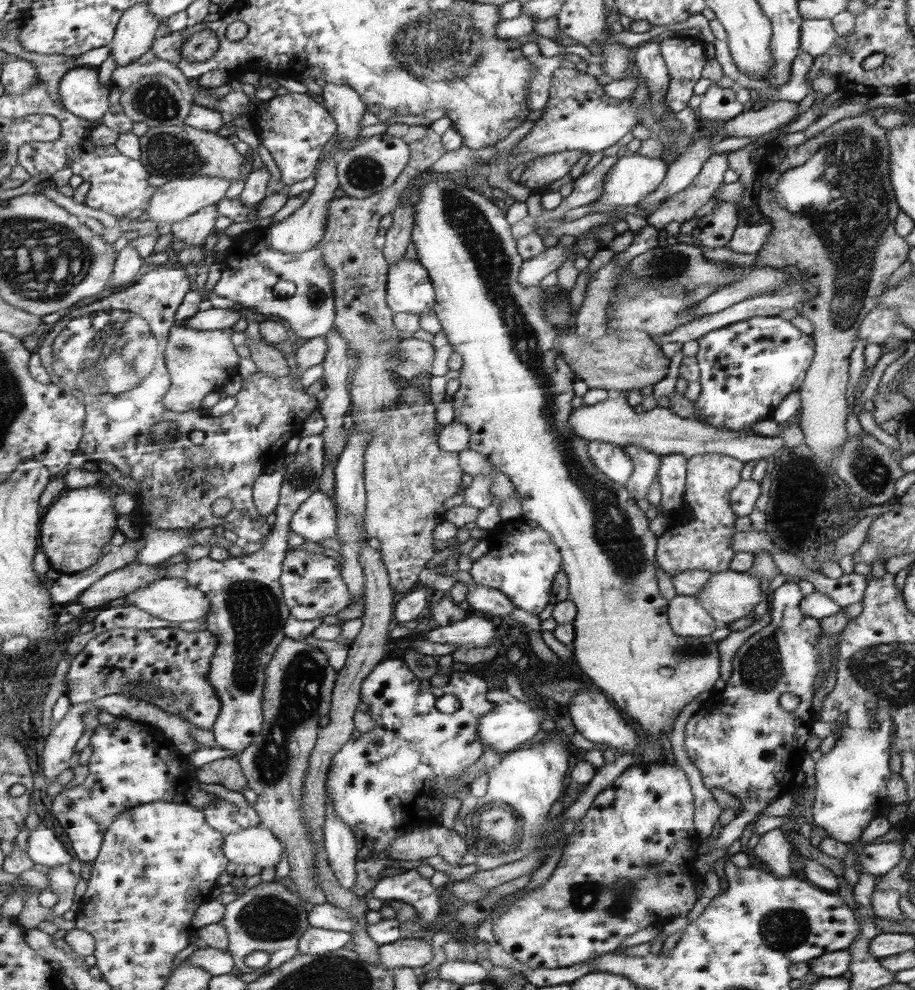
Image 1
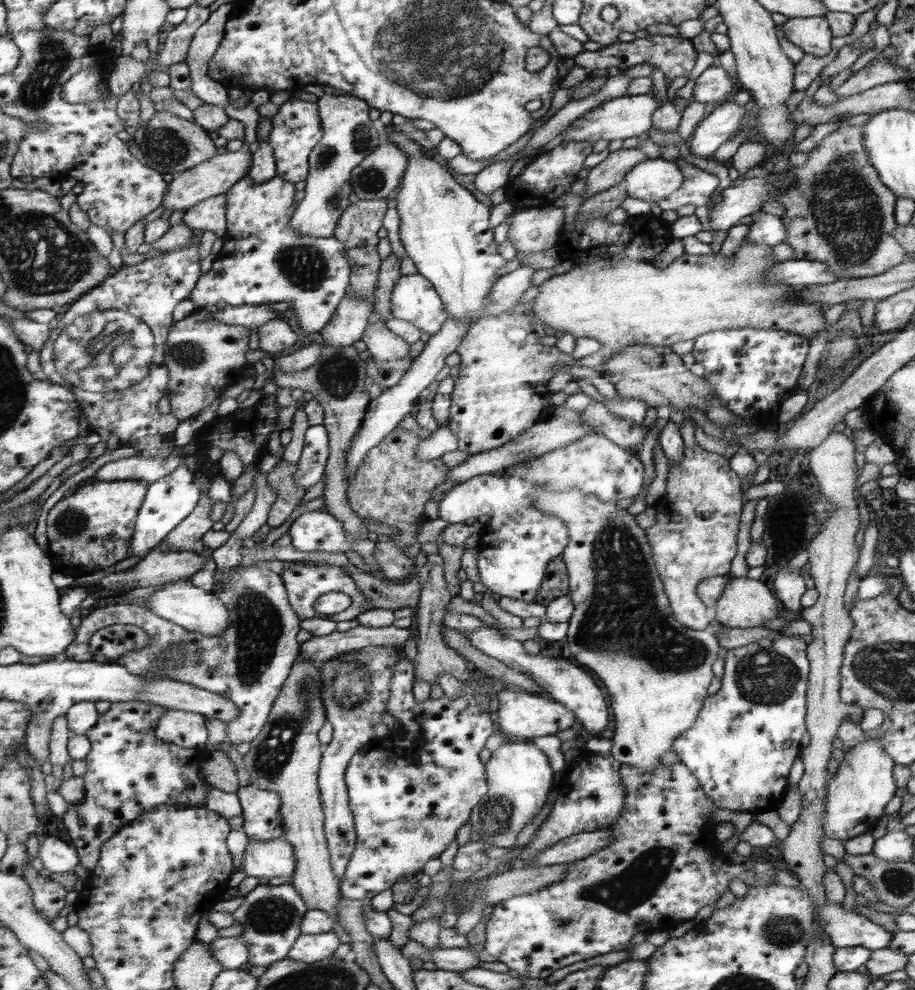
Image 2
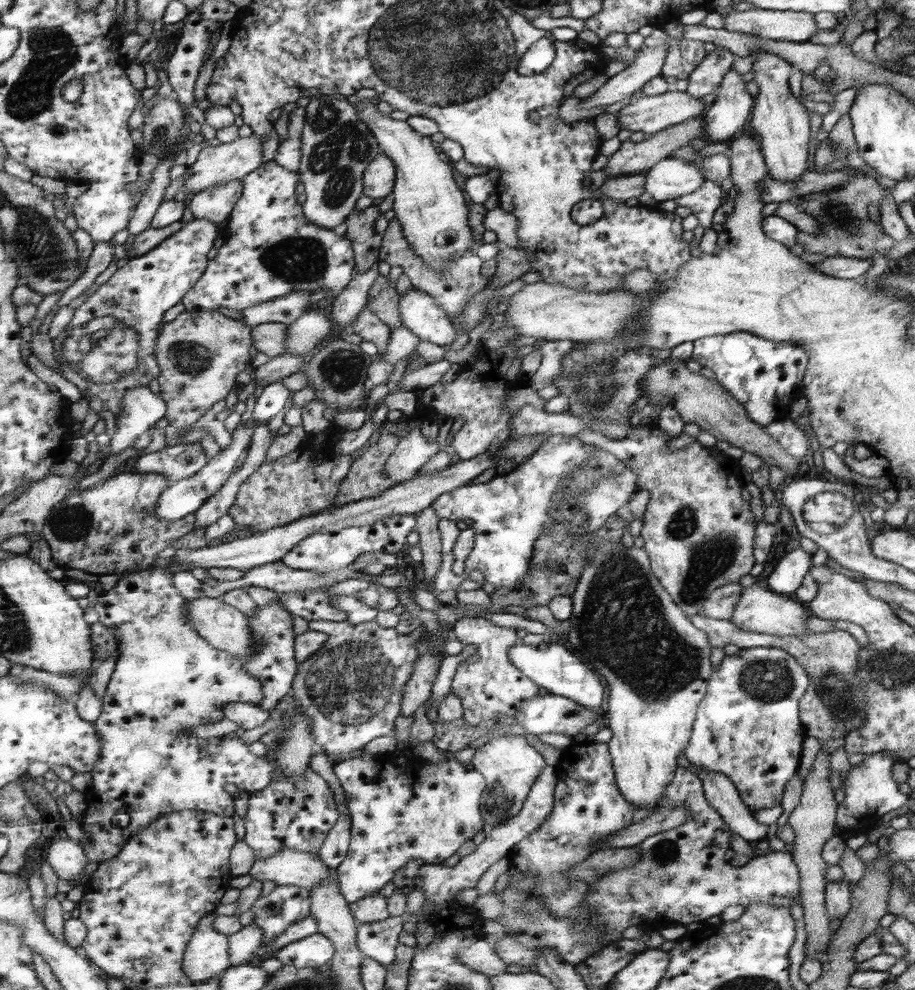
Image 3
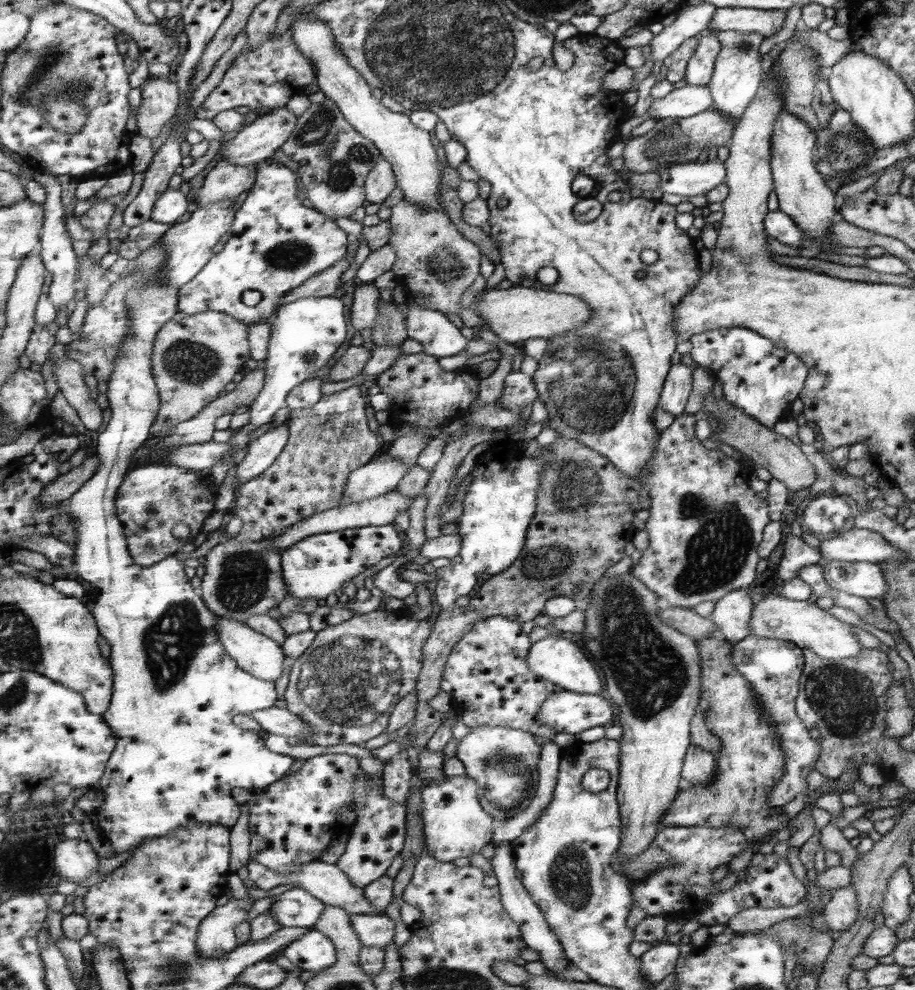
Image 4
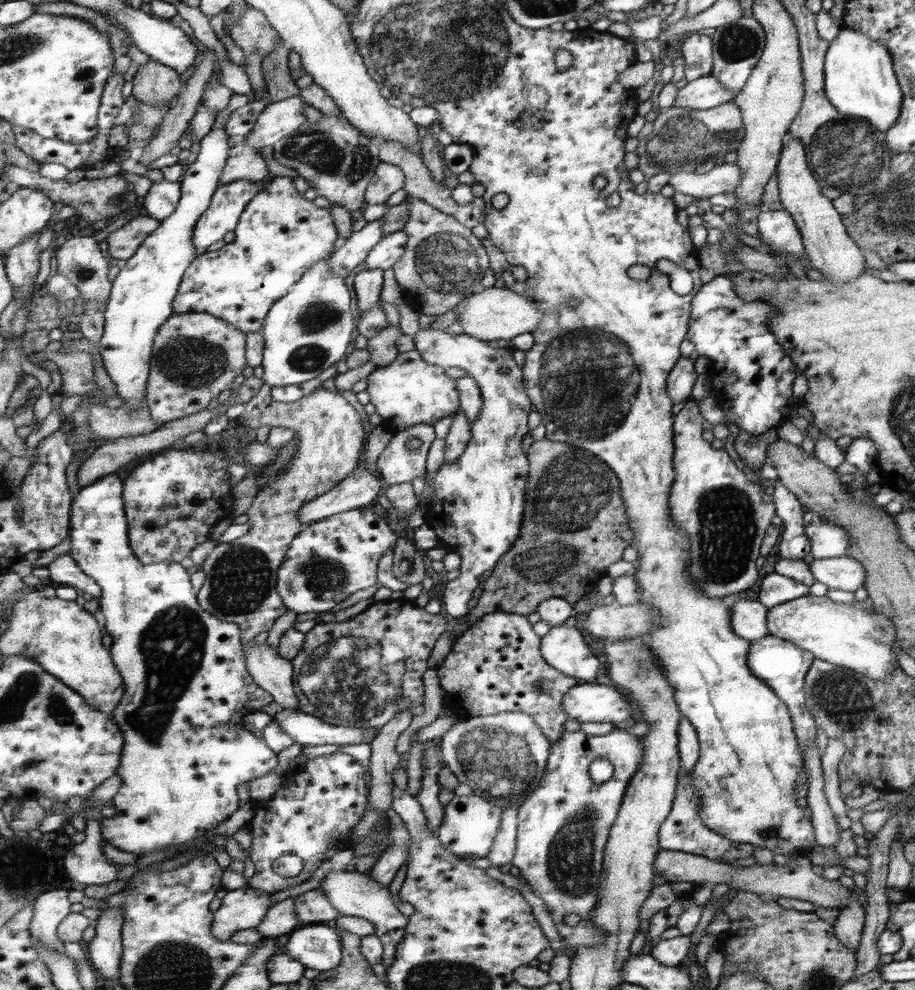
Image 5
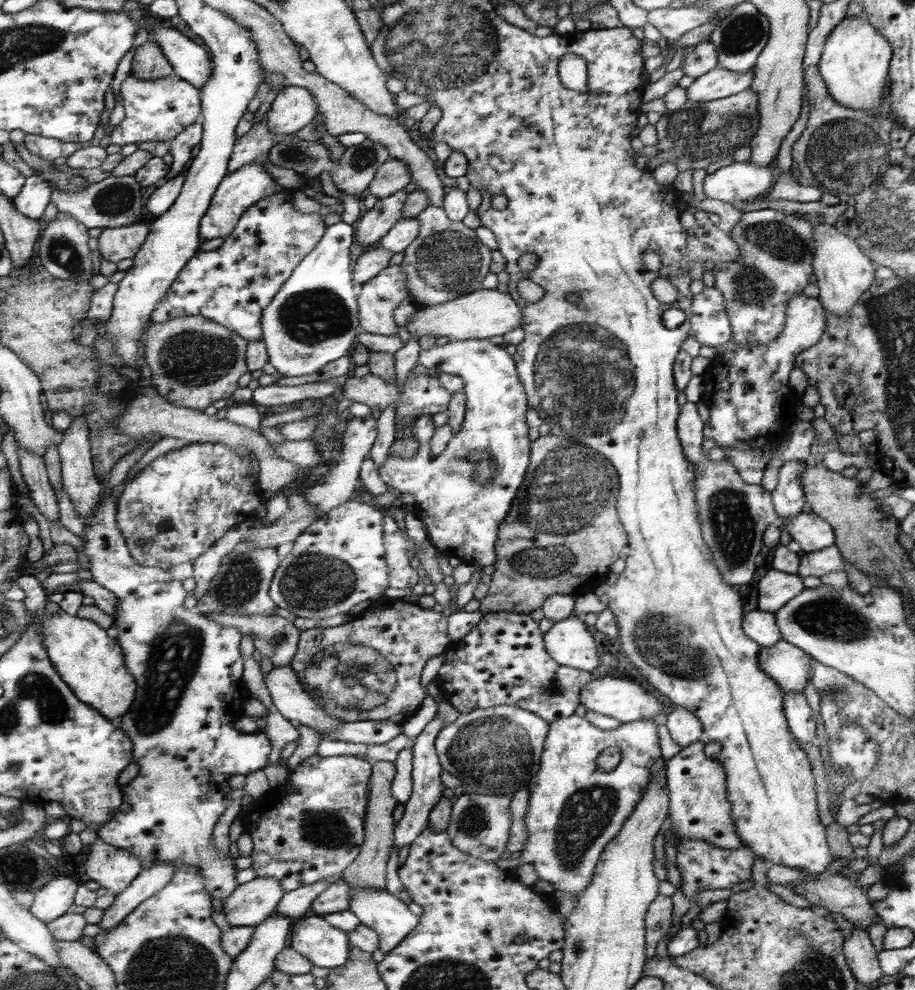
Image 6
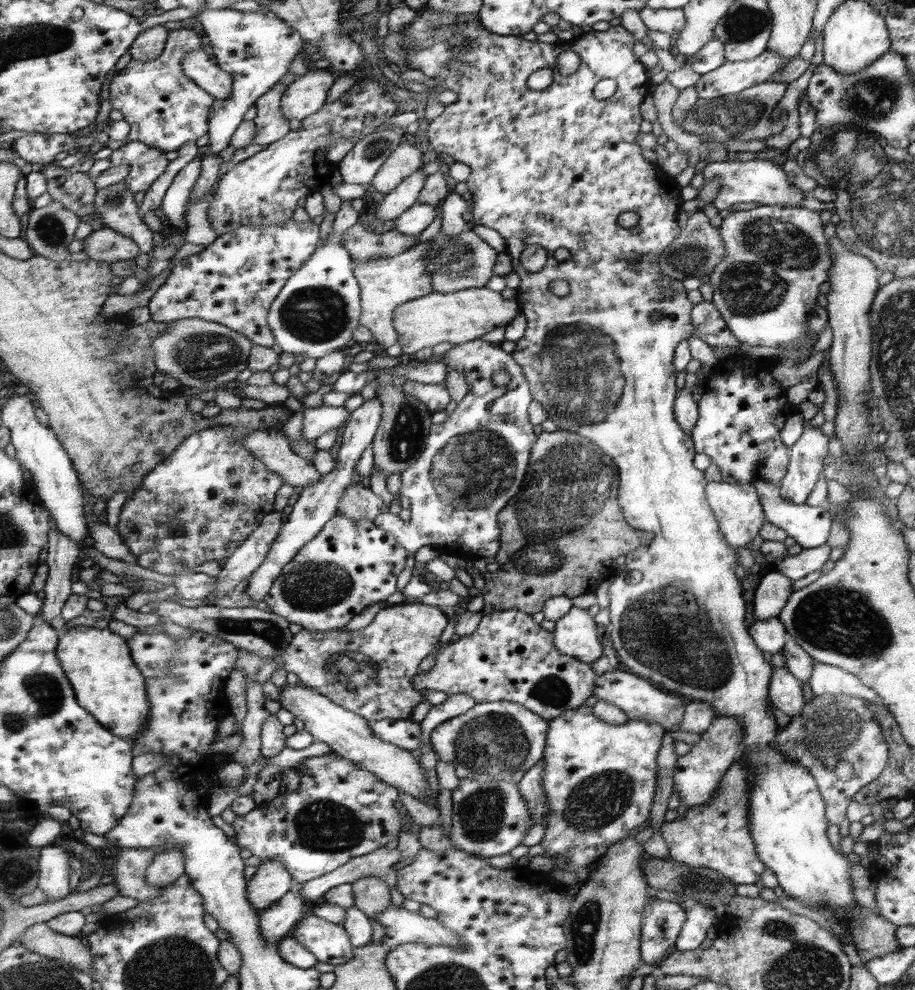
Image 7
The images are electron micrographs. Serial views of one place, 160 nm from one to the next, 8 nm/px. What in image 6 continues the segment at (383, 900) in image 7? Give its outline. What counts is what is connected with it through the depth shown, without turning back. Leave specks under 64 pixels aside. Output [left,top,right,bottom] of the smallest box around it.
[339,760,399,888]

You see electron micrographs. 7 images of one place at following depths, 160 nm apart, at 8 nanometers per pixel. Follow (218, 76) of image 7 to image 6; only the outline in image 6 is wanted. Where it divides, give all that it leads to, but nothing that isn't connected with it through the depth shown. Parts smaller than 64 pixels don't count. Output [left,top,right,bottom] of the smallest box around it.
[149,22,213,88]

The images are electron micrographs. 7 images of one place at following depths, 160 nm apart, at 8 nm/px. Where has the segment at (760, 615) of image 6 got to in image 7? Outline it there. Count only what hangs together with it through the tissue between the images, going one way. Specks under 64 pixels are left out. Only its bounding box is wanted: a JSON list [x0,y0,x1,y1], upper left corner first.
[750,617,789,654]

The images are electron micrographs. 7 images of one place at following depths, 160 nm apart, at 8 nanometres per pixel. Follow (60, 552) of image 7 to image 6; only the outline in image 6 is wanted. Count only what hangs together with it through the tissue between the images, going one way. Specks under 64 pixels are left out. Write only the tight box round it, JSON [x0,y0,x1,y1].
[19,446,60,524]

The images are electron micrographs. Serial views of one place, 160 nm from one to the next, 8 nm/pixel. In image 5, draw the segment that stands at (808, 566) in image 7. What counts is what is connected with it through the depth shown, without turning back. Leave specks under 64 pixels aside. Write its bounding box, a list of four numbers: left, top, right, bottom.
[808,555,864,592]

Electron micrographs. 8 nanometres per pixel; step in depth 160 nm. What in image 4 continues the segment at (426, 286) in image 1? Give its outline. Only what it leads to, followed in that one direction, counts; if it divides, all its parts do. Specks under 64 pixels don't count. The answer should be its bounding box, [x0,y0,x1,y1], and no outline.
[405,301,469,359]

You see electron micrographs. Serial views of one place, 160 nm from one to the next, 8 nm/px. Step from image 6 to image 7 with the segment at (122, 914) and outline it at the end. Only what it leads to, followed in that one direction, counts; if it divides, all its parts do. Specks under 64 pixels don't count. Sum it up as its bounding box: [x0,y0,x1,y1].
[146,848,185,888]

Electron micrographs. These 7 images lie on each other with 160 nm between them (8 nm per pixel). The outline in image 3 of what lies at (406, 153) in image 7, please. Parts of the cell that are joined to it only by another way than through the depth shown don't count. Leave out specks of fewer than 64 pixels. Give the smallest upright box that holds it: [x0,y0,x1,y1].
[364,152,397,201]

